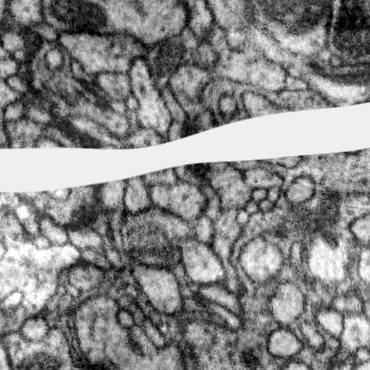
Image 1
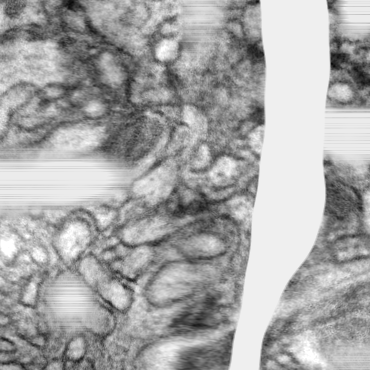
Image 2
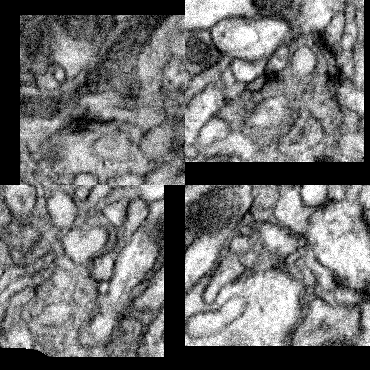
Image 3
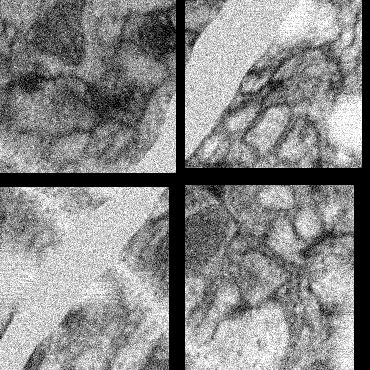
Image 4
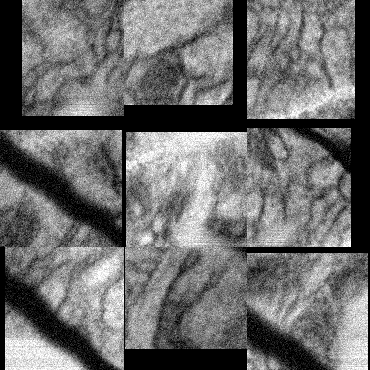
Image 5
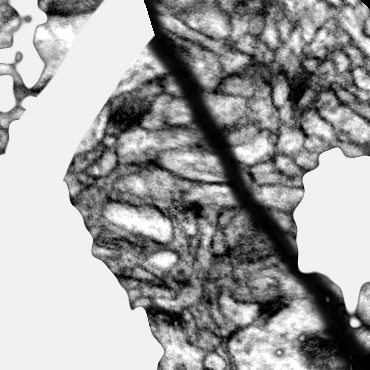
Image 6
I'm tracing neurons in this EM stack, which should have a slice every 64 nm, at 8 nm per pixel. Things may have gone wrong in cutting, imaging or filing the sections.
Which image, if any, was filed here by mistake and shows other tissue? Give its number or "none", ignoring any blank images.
none

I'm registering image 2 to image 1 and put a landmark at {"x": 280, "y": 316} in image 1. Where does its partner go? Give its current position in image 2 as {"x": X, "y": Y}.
{"x": 34, "y": 245}

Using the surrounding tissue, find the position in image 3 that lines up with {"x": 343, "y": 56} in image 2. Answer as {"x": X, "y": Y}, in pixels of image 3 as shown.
{"x": 339, "y": 70}

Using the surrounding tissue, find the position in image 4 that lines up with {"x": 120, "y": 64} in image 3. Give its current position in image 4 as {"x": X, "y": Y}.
{"x": 66, "y": 18}

